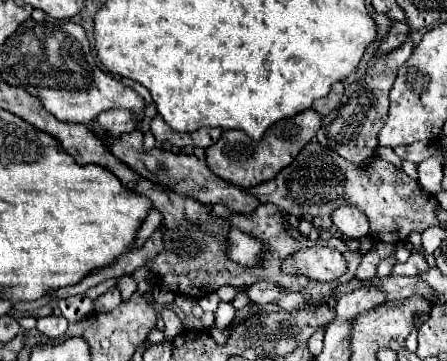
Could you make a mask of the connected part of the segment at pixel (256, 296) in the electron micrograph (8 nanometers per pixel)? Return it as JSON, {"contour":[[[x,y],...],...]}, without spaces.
{"contour":[[[256,282],[246,290],[246,296],[250,298],[250,302],[256,304],[270,304],[274,302],[278,296],[284,296],[282,290],[278,290],[278,286],[270,284],[270,282]]]}

